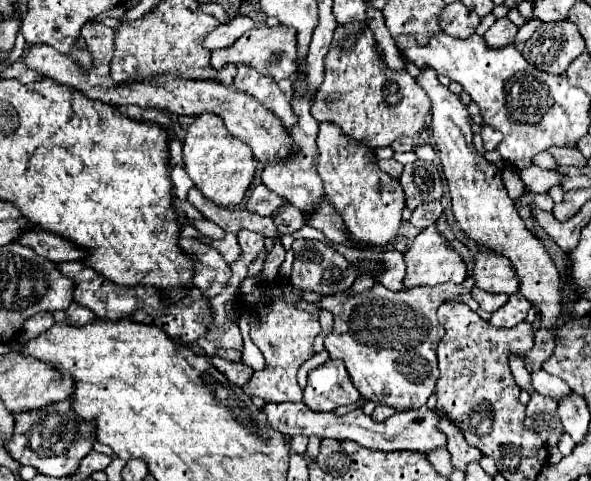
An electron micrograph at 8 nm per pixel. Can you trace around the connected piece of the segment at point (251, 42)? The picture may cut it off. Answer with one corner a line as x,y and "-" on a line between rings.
292,27
252,29
252,31
244,33
238,41
234,41
230,47
214,49
210,63
218,71
228,63
244,63
246,67
252,67
252,69
260,71
262,75
272,77
274,81
280,81
284,77
294,77
294,73
296,73
296,31
292,31

